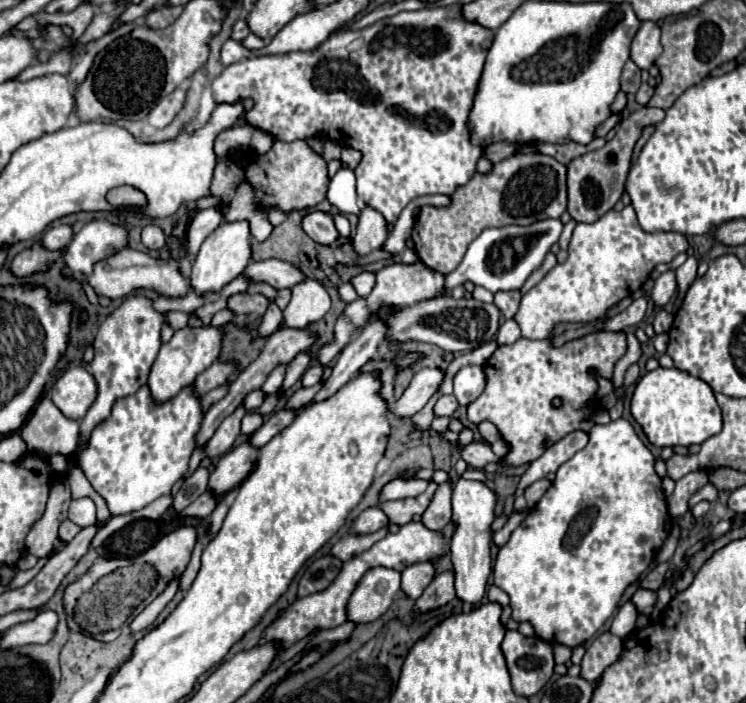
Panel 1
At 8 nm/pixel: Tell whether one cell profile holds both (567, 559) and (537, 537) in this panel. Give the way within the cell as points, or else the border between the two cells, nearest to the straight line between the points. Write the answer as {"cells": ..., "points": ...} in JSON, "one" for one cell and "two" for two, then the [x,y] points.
{"cells":"one","points":[[550,549]]}

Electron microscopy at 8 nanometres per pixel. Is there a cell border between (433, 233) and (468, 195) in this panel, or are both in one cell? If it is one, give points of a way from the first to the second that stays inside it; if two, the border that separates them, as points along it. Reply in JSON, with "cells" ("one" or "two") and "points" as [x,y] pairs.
{"cells":"one","points":[[441,230]]}

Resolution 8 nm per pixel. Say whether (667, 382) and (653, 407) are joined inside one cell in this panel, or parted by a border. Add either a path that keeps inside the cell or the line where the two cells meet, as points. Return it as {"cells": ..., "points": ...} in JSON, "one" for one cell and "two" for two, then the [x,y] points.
{"cells":"one","points":[[659,395]]}

